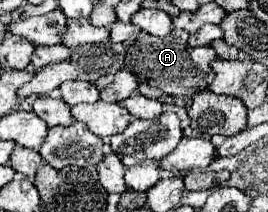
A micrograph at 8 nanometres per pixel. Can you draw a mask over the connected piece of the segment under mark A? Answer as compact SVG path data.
M178 29L170 31L166 37L154 37L140 31L140 37L136 37L136 41L132 41L132 45L126 47L126 67L140 81L146 81L150 87L162 89L166 95L174 95L174 97L194 95L206 89L208 81L212 81L210 63L212 59L216 59L216 53L212 47L192 49L186 41L188 41L188 33Z

